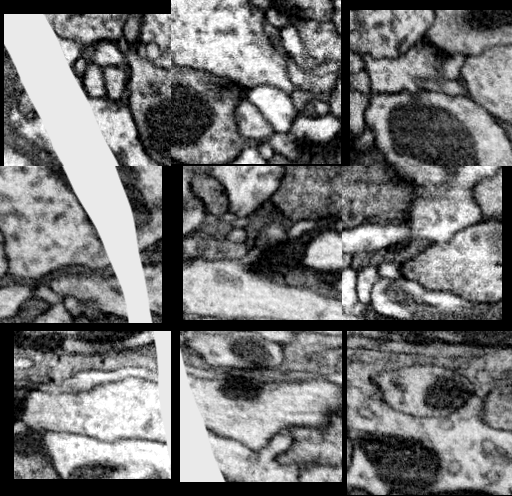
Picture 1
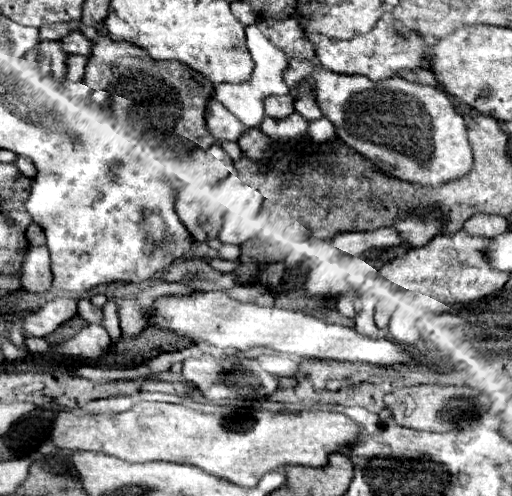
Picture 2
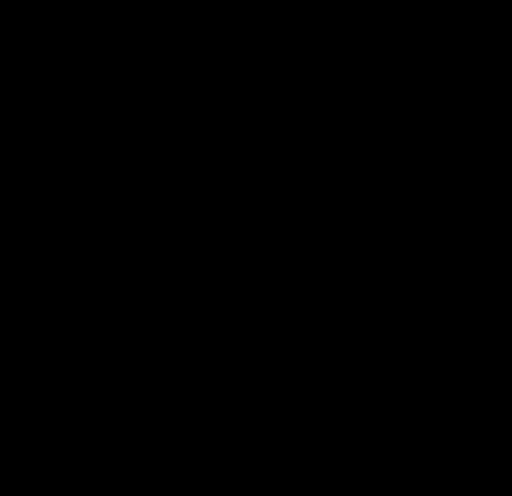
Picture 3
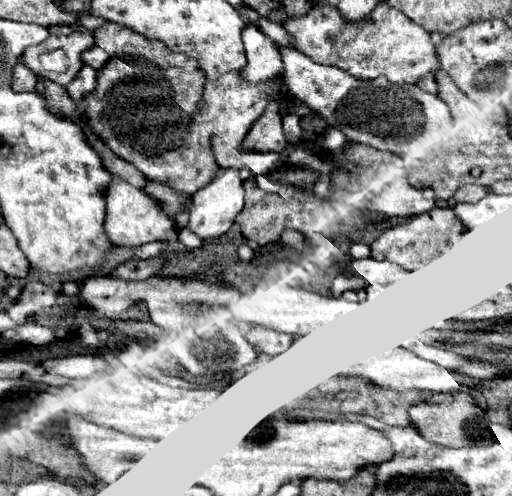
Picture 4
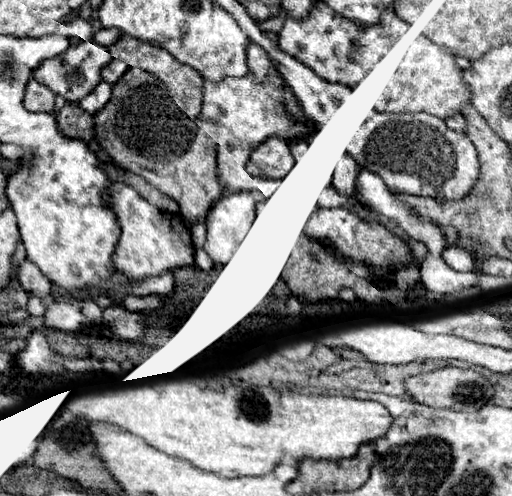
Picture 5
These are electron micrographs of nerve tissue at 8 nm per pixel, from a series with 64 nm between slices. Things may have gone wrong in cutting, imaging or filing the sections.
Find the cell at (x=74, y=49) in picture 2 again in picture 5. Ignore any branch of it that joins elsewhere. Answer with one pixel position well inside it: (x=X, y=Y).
(x=113, y=73)

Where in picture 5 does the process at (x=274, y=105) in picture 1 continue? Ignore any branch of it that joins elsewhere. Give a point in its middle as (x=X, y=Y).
(x=259, y=62)

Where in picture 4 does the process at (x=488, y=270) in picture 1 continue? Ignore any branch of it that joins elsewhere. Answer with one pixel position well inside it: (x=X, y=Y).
(x=437, y=243)

